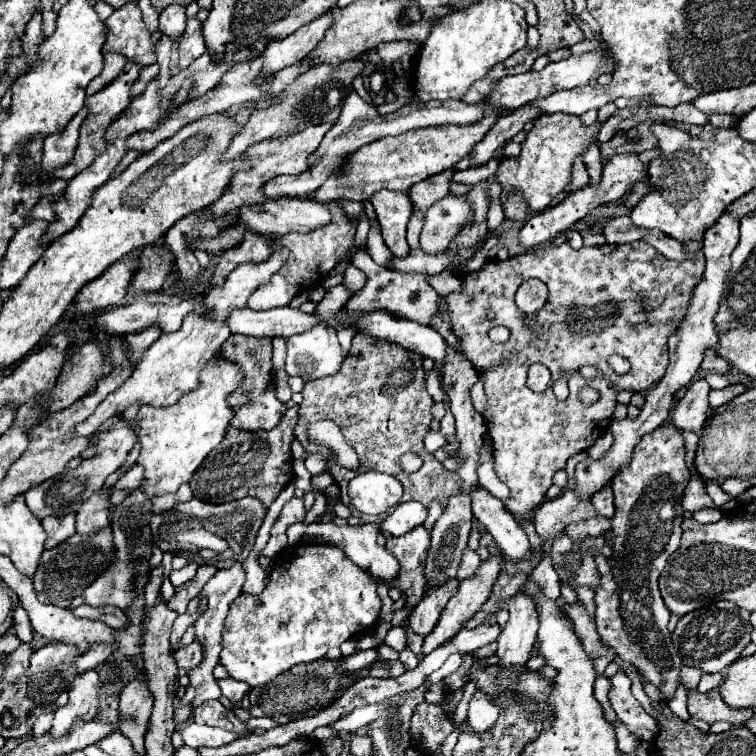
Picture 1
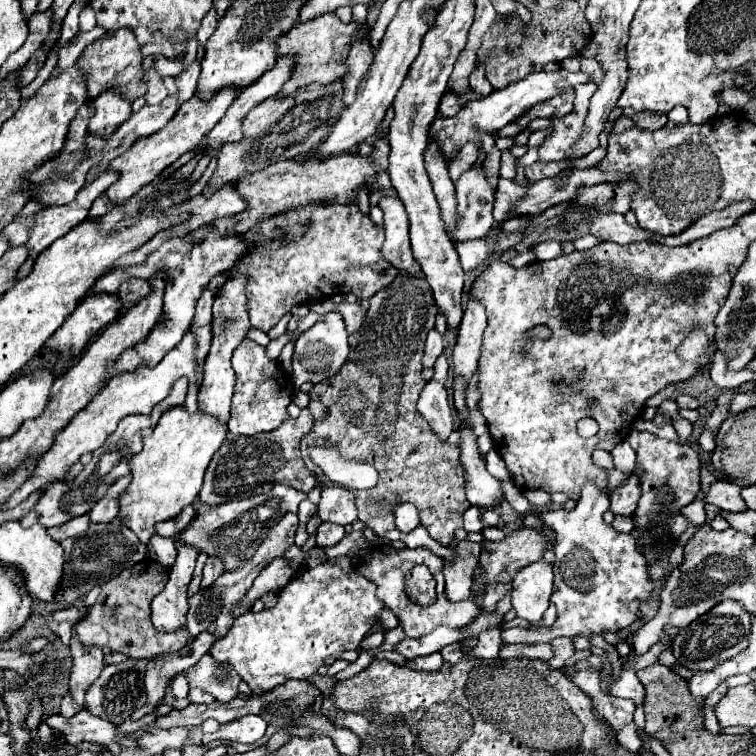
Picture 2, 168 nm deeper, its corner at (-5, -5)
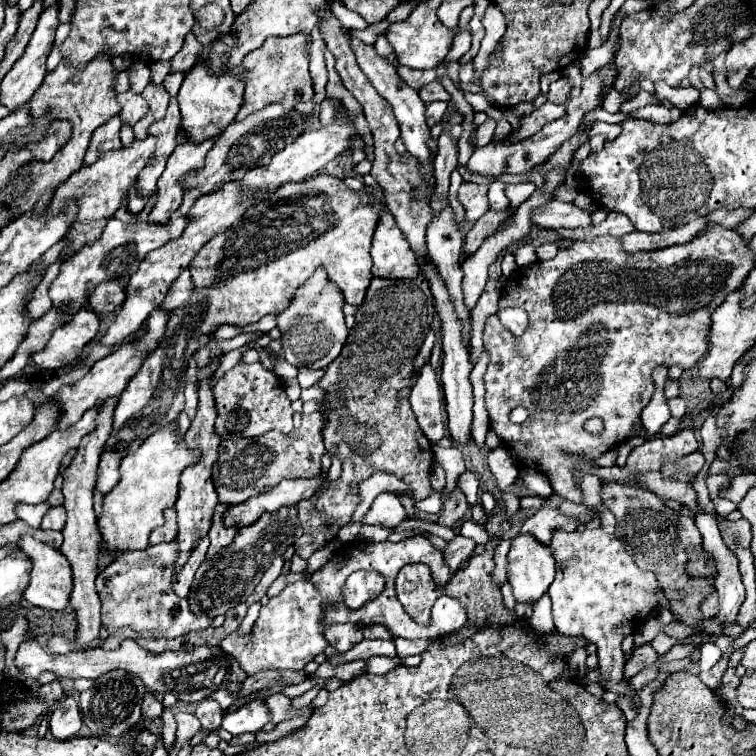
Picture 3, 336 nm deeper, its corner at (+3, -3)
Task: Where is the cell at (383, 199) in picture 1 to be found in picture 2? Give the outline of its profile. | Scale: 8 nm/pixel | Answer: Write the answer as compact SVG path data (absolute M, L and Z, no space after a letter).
M383 196L379 200L379 208L385 218L385 242L381 248L383 258L399 270L415 272L419 270L419 262L411 254L409 232L407 232L407 212L403 202L397 196Z

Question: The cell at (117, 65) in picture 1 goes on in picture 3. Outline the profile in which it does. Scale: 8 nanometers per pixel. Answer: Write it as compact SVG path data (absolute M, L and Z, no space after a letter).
M113 116L107 124L103 124L101 128L95 130L91 144L87 148L87 156L85 156L85 164L89 166L91 162L97 162L99 158L103 158L103 154L107 154L107 150L119 150L121 140L119 140L119 116Z

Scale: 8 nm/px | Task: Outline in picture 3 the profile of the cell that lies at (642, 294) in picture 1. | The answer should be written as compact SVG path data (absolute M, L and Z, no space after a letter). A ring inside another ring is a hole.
M715 226L705 236L687 244L635 254L623 252L621 240L613 236L573 242L559 250L553 260L517 268L507 278L509 282L501 292L499 308L523 308L529 316L525 334L519 338L513 336L499 322L497 314L487 318L483 332L483 342L491 356L485 374L485 402L501 442L509 444L521 466L541 470L559 496L579 504L583 494L579 486L573 486L573 468L581 466L581 462L567 456L567 452L597 458L621 444L621 440L631 436L645 438L641 410L653 396L653 368L679 364L689 370L705 356L709 348L711 310L715 310L731 290L737 290L745 282L751 268L753 254L747 242L735 230L723 226ZM517 406L529 412L523 424L513 424L509 420L511 410ZM593 416L605 422L605 432L601 436L591 436L583 430L583 422Z

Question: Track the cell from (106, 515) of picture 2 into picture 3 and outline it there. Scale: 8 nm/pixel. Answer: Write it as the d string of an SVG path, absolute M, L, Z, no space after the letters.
M105 450L101 454L101 462L99 462L99 470L97 470L97 490L101 490L103 494L107 494L117 482L119 482L119 462L121 456L117 452L109 452Z

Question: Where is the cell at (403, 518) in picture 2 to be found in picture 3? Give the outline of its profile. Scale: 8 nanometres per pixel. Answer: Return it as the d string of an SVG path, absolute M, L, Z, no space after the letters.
M379 494L369 508L369 512L363 516L361 524L379 524L395 528L407 518L407 512L403 504L399 502L397 494Z

